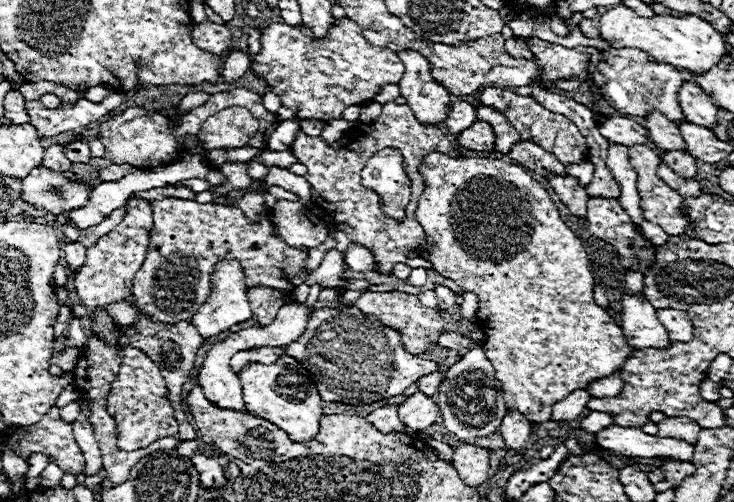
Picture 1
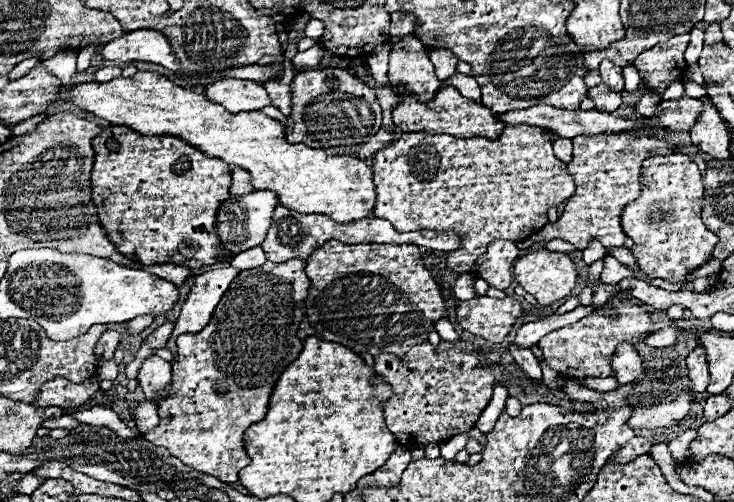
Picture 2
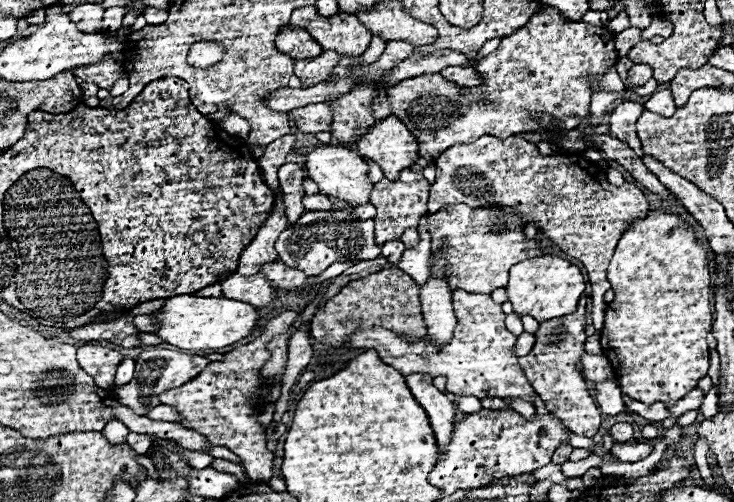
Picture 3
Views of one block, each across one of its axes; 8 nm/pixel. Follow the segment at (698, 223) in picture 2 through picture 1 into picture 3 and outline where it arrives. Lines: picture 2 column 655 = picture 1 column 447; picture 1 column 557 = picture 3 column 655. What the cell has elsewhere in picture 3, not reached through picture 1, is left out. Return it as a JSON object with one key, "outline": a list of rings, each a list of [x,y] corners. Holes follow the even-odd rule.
{"outline":[[[662,206],[624,230],[608,266],[616,296],[606,308],[600,334],[622,394],[648,406],[654,402],[674,406],[708,374],[706,334],[712,330],[708,264],[706,244],[694,236],[694,228]]]}

